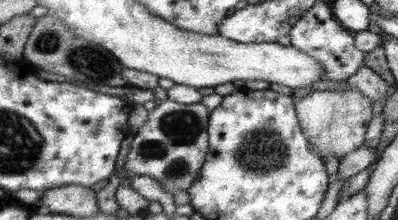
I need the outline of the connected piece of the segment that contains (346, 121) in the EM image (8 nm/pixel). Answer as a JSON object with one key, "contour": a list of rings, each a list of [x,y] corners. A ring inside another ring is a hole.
{"contour":[[[312,90],[295,99],[298,120],[309,139],[310,149],[323,160],[327,155],[338,159],[358,150],[366,141],[366,131],[372,118],[371,108],[374,102],[361,91],[347,90]]]}

